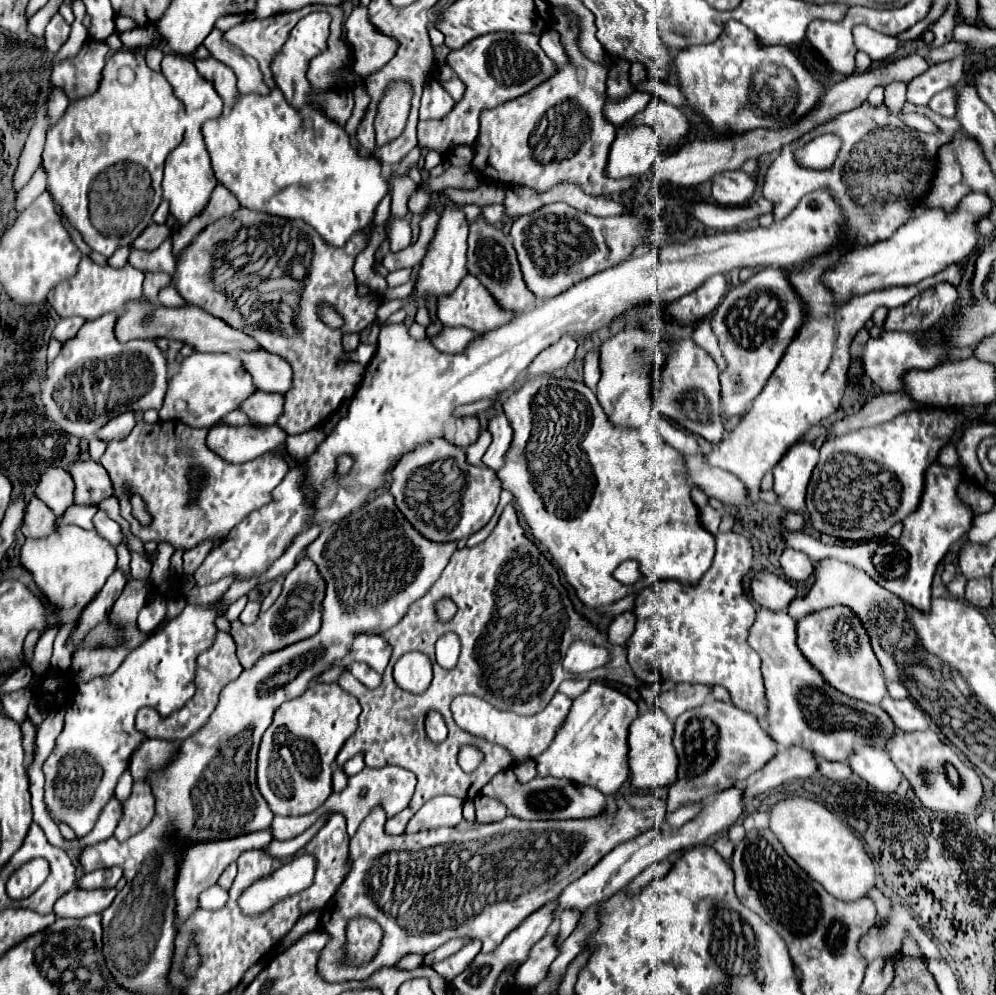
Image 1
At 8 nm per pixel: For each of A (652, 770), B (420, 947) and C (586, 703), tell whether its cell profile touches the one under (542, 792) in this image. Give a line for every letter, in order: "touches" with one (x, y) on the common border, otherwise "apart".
A: apart
B: touches (557, 819)
C: touches (576, 783)

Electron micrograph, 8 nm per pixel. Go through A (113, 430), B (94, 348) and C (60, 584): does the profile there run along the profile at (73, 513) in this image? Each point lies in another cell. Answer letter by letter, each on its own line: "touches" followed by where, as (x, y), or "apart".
A: apart
B: apart
C: touches (74, 524)

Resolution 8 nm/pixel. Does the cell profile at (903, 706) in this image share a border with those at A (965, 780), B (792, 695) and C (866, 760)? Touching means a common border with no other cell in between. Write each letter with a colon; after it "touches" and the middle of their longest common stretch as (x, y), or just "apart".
A: touches (911, 731)
B: touches (888, 715)
C: apart

